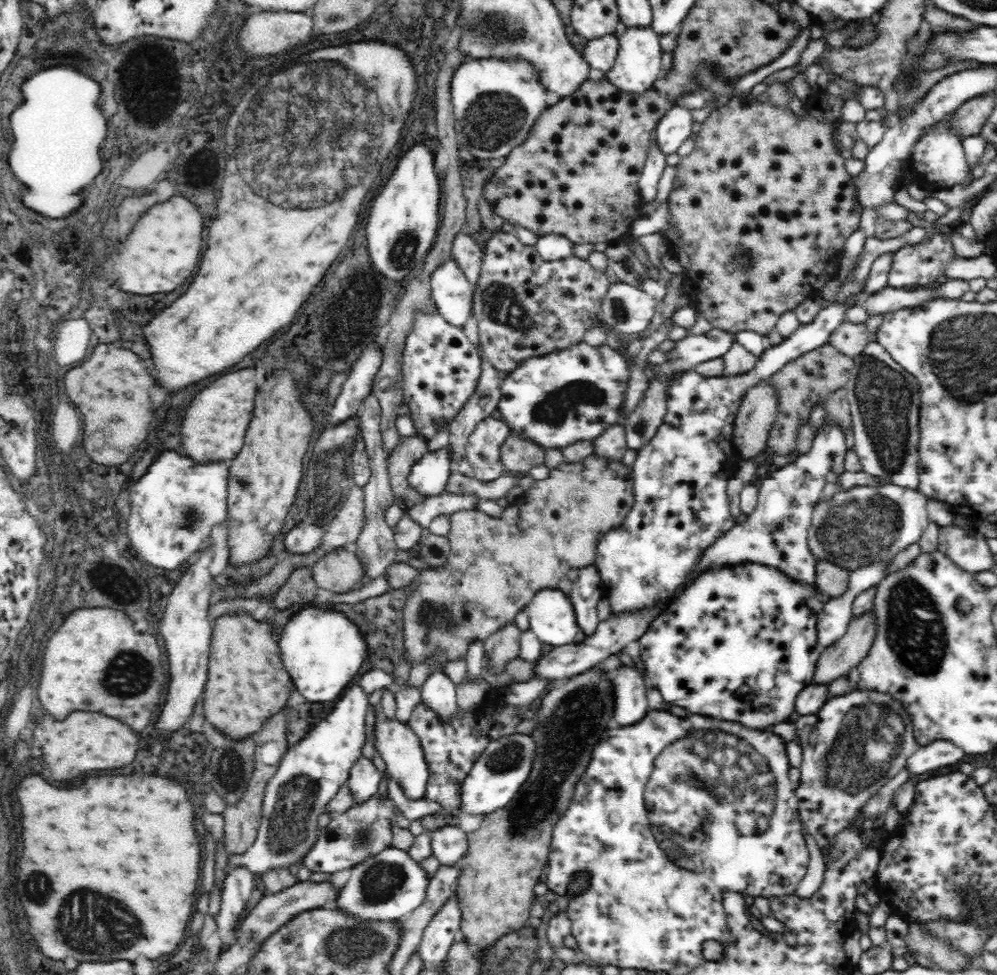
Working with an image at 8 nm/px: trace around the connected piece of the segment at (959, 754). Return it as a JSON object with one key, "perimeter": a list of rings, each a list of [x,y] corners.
{"perimeter":[[[934,741],[928,746],[921,746],[906,762],[908,775],[918,776],[946,766],[954,766],[964,760],[962,748],[950,741]]]}

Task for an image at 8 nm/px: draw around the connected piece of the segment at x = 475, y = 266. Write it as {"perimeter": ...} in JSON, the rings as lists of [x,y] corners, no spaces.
{"perimeter":[[[462,232],[456,235],[451,258],[458,263],[458,267],[474,289],[480,278],[482,257],[483,251],[478,247],[478,238]]]}

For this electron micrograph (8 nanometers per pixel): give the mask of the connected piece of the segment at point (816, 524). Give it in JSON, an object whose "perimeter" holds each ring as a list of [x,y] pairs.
{"perimeter":[[[887,483],[878,486],[853,486],[848,490],[840,490],[832,497],[818,502],[814,508],[809,534],[806,536],[810,553],[817,561],[822,559],[834,562],[842,569],[850,571],[878,563],[886,568],[899,552],[906,550],[911,544],[918,543],[930,524],[926,513],[927,498],[917,489]]]}

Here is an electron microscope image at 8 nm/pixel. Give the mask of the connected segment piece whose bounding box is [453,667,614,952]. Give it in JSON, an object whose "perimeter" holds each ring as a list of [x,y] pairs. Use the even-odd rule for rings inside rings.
{"perimeter":[[[592,667],[590,672],[574,675],[570,682],[562,686],[554,681],[548,688],[550,692],[542,696],[542,704],[533,717],[537,725],[530,735],[537,742],[537,753],[531,775],[516,792],[513,801],[501,810],[486,815],[480,828],[468,834],[468,853],[460,861],[461,874],[453,889],[454,897],[460,907],[460,931],[475,952],[488,950],[505,934],[526,926],[530,918],[530,902],[535,898],[534,887],[547,868],[554,826],[568,810],[576,784],[590,762],[592,748],[598,744],[602,732],[607,729],[608,720],[613,716],[613,686],[598,668]]]}

